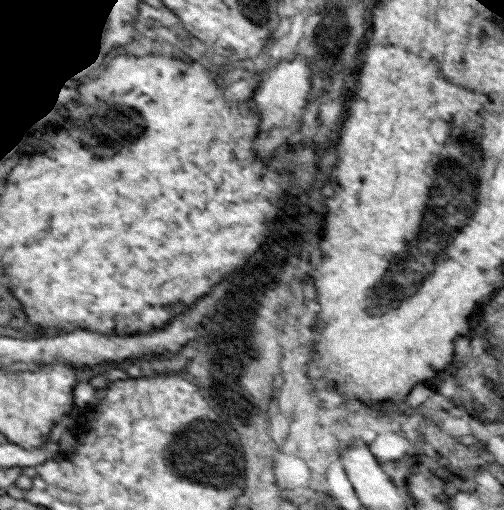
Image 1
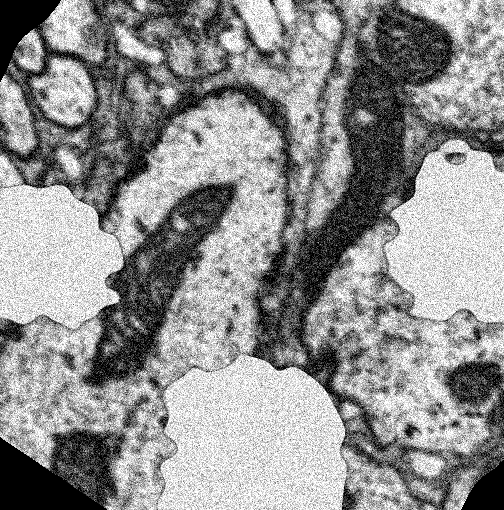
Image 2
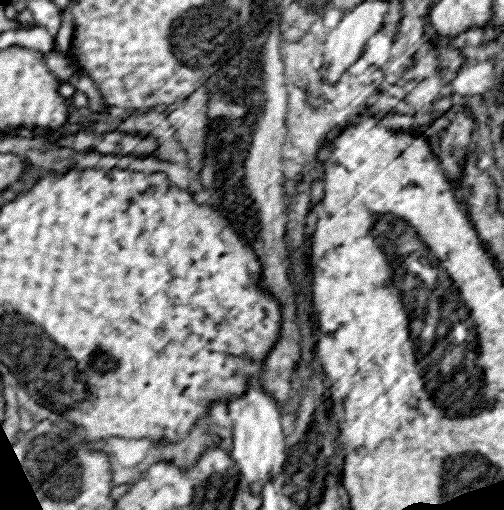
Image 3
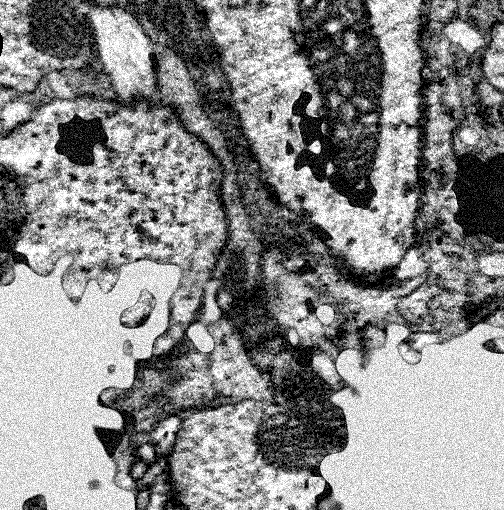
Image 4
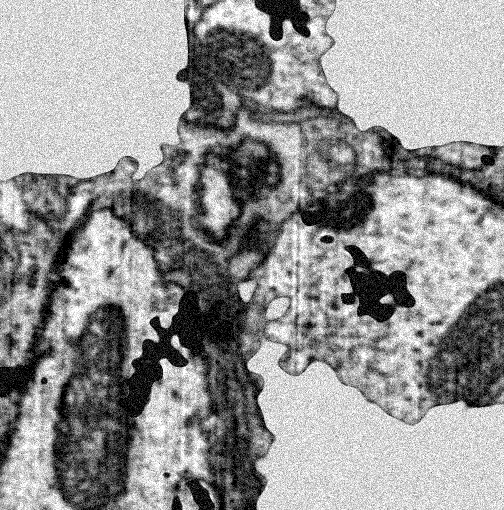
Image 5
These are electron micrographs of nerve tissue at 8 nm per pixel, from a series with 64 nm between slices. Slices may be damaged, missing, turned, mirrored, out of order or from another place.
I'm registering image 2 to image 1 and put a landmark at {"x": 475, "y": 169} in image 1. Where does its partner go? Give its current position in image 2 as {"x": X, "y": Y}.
{"x": 123, "y": 310}

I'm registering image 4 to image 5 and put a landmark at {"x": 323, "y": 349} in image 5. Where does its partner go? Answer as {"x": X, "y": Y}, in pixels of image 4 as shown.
{"x": 140, "y": 183}

